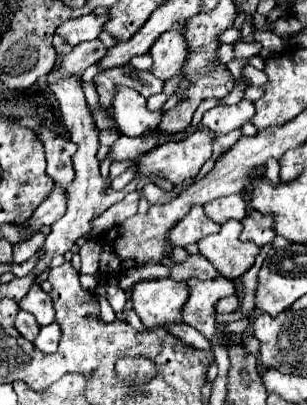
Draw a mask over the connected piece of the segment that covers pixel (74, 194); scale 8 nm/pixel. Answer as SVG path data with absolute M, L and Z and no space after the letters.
M69 76L69 78L61 78L57 80L57 84L51 84L51 90L53 94L57 96L59 100L59 106L61 106L61 112L63 112L63 120L65 120L65 126L71 134L71 140L77 144L77 152L73 156L73 166L75 166L75 180L71 182L71 188L67 188L67 214L57 220L53 226L51 226L51 234L45 238L45 244L41 248L41 258L39 262L35 264L35 268L31 270L31 274L39 276L43 270L49 268L49 262L55 254L65 254L69 252L77 238L85 236L91 232L93 228L93 220L103 214L109 206L113 206L115 202L123 200L125 194L137 190L137 184L142 179L136 177L131 184L127 184L123 190L115 191L107 180L101 178L101 172L99 172L99 160L97 160L97 148L99 148L99 130L91 118L91 112L87 108L87 102L85 102L85 96L83 96L83 88L81 88L81 78L79 76Z

